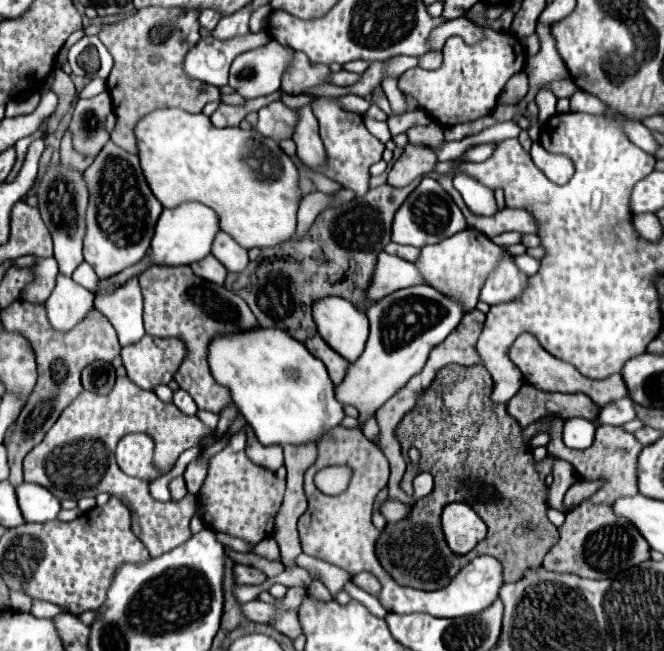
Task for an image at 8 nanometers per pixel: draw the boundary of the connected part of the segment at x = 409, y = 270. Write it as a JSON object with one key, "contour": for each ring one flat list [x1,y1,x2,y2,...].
{"contour":[[383,251,383,253,379,253,367,297,371,301,379,301,397,289,423,285,423,283,425,281,423,281,423,277,419,277,419,269,415,263,403,261,401,257,395,257,395,255,389,255]]}

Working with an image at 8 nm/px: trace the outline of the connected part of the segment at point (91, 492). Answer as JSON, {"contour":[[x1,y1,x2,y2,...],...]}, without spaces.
{"contour":[[127,375,119,377,111,393,97,395,91,391,81,391,79,397,61,413,57,423,49,429,43,443,39,443,23,461,25,481,37,483,49,489,59,499,81,499,97,497,97,491,105,491,123,501,131,511,131,529,147,545,149,553,161,555,191,537,189,521,197,511,195,497,183,497,181,501,171,501,175,505,165,505,151,497,151,481,125,475,115,463,117,441,127,433,145,433,155,441,153,463,159,475,169,473,179,455,193,445,199,445,209,431,195,415,185,415,173,403,163,403,153,391,139,389]]}

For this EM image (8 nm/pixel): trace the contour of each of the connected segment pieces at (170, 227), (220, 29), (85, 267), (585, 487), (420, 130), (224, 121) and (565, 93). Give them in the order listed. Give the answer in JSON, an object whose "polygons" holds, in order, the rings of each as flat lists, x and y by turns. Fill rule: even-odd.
{"polygons":[[[181,203,175,209,163,209,157,227,155,227,155,235,151,241,151,255,145,255,139,263,127,267,123,273,117,275,117,281,127,281,131,277,135,277,137,273,145,271,149,265,159,263,159,265,191,265,195,261,201,261,203,257,207,257,211,253,211,245,215,235,219,233,219,215,209,209,203,203]],[[243,7,241,11,229,15,229,17,223,17,219,21,219,25,208,32,204,28,200,28,200,35,205,37,207,34,211,34,215,39,233,39,233,37,243,37,243,35,249,35,249,11,247,7]],[[81,263,77,269,75,269,75,273,73,273,73,281,75,283,79,283,79,285,83,285,85,289,89,289,93,295,111,295,111,293,115,293,121,285,119,283,113,283,111,287,107,287,107,289,101,289,101,279,97,277,97,273,91,269,91,265,89,263]],[[599,479,599,481,577,481,577,483,573,483,569,487,569,491,565,493,565,499,563,499,565,511,569,513,569,509,573,509,581,501,585,501,595,491,599,491,599,487,603,487,603,479]],[[411,127,407,131,407,137,411,143,417,145,427,145,427,147,437,147,443,143,443,129,441,127]],[[259,97,259,99,253,99,253,101,247,101,243,107,235,107,235,105,225,105,221,103,219,109,211,115,211,123,215,127,239,127,239,123,245,119,247,113,251,111,257,111,259,107,267,105,269,99,267,97]],[[571,78,561,81,553,81,553,83,547,83,545,87,549,87,558,99,570,98,578,90,578,87]]]}

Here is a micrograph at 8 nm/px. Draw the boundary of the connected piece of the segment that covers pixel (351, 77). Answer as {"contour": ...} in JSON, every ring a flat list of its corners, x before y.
{"contour":[[339,71,339,73,333,73,333,77,331,77,331,83,335,83,335,85,353,85,357,81,359,81,359,75,349,73,349,71]]}

